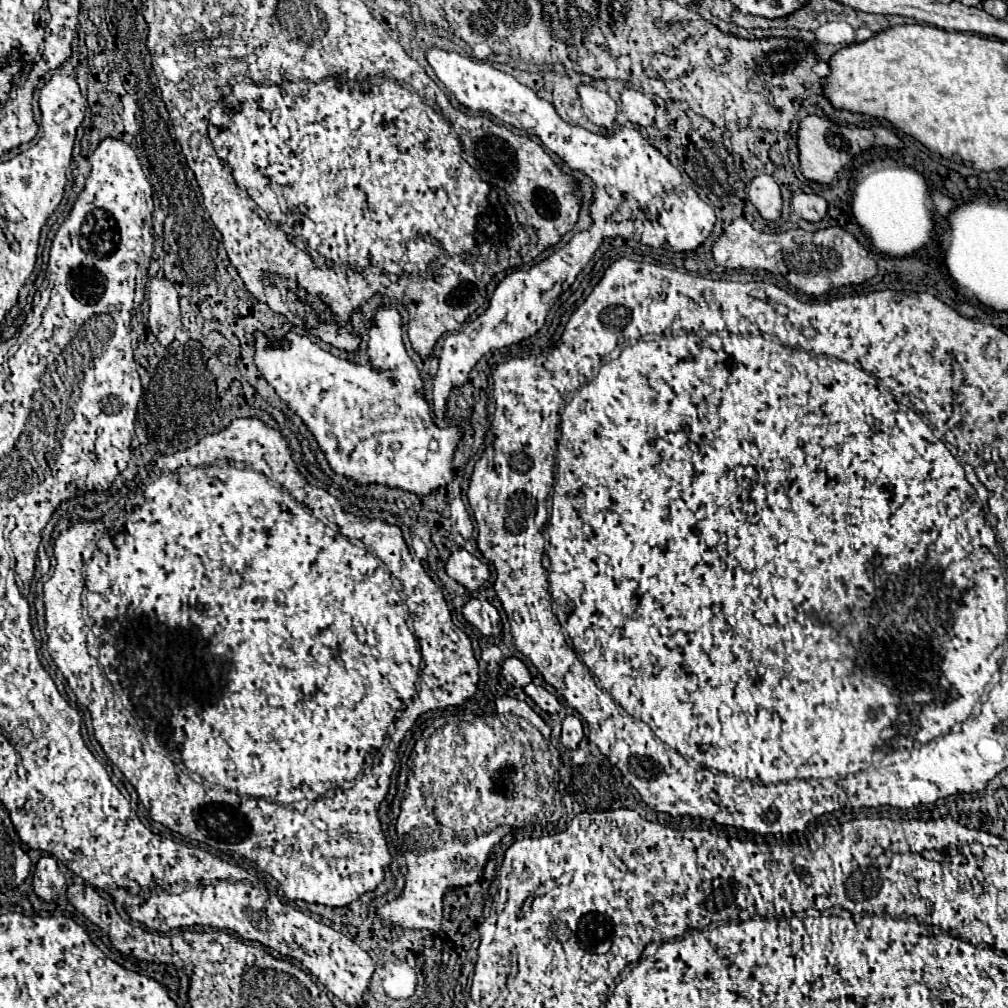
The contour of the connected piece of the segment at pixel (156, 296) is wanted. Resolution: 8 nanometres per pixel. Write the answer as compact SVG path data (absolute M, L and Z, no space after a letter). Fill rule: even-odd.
M156 275L150 281L148 289L148 303L150 303L150 315L148 323L152 333L158 337L158 341L168 347L174 341L176 329L180 327L180 307L178 307L178 291L162 275Z

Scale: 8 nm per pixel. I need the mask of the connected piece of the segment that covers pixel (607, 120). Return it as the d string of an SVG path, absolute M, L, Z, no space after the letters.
M586 83L578 85L578 95L580 95L586 117L598 127L612 129L614 117L620 111L616 101L606 91L600 91L600 89L586 85Z

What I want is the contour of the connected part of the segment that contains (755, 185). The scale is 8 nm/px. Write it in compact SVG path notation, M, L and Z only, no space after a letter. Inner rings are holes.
M772 175L754 177L752 183L750 183L748 197L764 219L774 221L774 219L780 217L782 195L780 195L780 187L778 187L778 183L774 181Z

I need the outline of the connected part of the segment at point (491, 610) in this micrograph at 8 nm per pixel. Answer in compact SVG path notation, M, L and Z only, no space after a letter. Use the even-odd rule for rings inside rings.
M470 599L464 609L462 615L468 623L472 623L482 635L498 635L502 631L502 621L500 615L496 611L494 605L490 605L486 599Z

